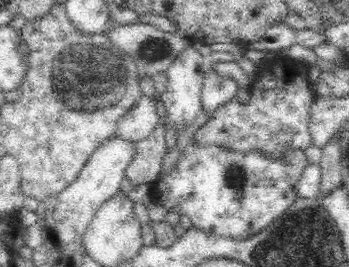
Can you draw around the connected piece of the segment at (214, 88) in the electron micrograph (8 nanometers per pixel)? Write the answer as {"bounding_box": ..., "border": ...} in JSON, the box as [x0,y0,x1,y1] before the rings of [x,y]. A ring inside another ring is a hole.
{"bounding_box":[201,70,240,112],"border":[[[208,70],[205,78],[201,98],[204,111],[214,112],[237,98],[236,94],[240,86],[236,80],[220,76],[215,70]]]}

